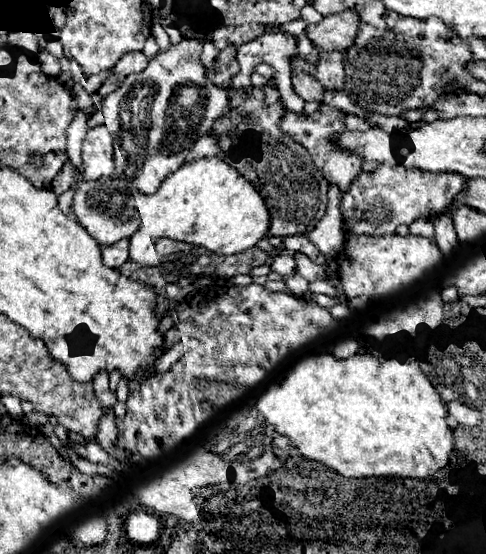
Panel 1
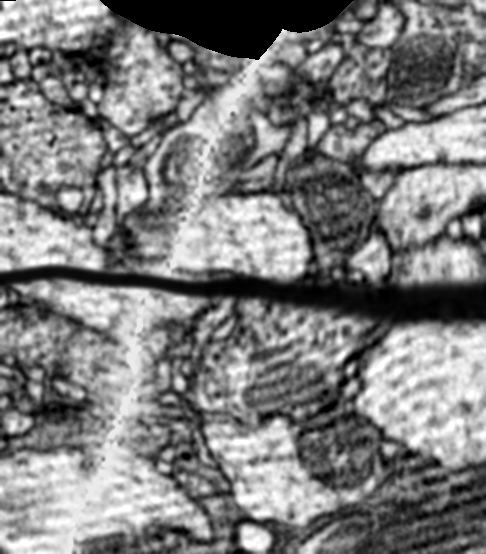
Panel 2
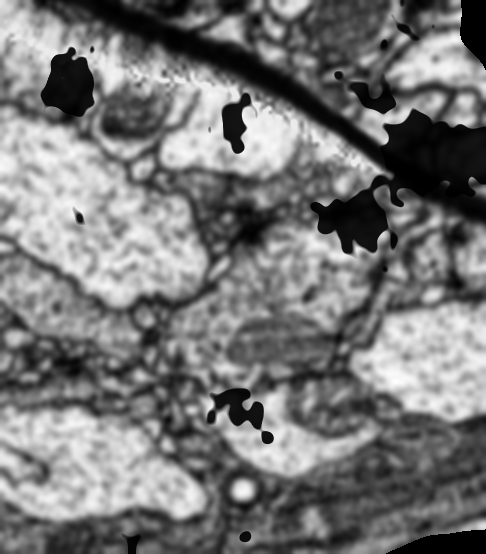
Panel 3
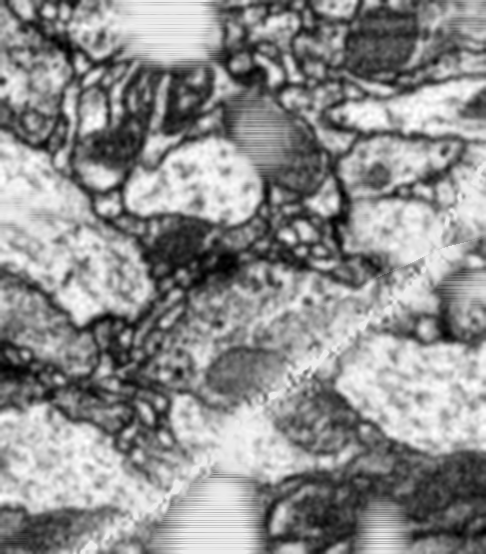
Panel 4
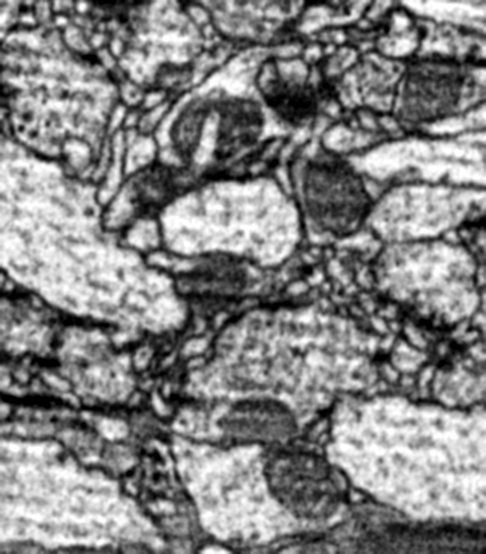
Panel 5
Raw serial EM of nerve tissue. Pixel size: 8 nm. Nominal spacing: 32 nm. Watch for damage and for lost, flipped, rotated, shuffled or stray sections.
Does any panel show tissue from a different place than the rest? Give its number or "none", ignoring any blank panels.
none

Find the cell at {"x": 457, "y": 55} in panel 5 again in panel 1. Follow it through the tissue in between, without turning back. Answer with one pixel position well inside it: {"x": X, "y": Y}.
{"x": 403, "y": 62}

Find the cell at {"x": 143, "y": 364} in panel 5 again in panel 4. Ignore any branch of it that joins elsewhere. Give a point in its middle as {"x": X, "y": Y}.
{"x": 102, "y": 331}

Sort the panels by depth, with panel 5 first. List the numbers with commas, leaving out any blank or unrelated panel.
5, 2, 4, 1, 3

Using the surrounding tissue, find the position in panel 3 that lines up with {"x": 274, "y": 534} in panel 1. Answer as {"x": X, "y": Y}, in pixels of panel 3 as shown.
{"x": 384, "y": 496}

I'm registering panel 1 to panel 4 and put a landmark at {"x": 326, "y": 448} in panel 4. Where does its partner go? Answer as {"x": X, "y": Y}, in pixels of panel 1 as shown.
{"x": 239, "y": 457}

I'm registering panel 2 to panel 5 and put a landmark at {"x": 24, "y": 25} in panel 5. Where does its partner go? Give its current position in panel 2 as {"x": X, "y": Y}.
{"x": 3, "y": 82}

